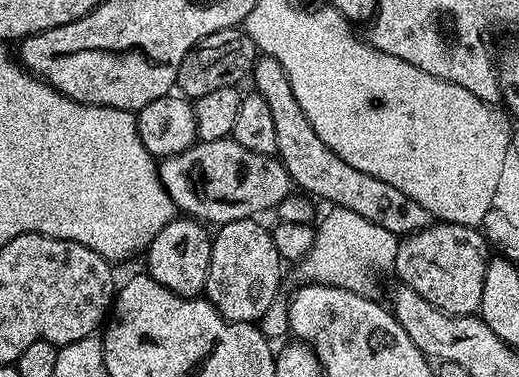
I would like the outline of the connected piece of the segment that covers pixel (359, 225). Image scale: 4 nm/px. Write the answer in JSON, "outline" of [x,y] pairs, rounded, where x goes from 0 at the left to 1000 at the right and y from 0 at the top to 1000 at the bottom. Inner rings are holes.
{"outline":[[[645,552],[632,562],[622,597],[609,602],[607,642],[593,676],[566,714],[574,751],[618,751],[692,775],[701,767],[699,735],[751,719],[763,703],[755,684],[742,695],[742,653],[757,653],[759,668],[767,668],[769,637],[763,623],[753,623],[742,605],[719,599],[674,557]]]}

